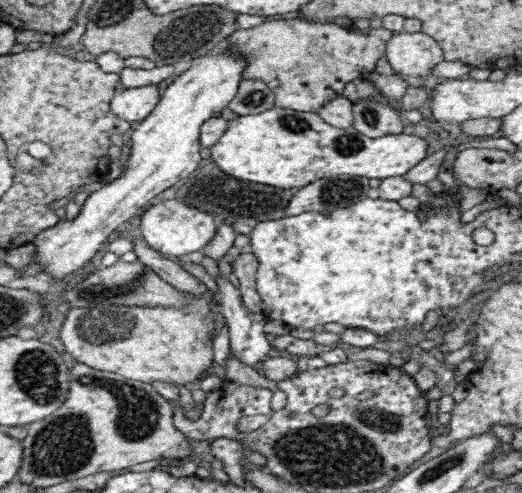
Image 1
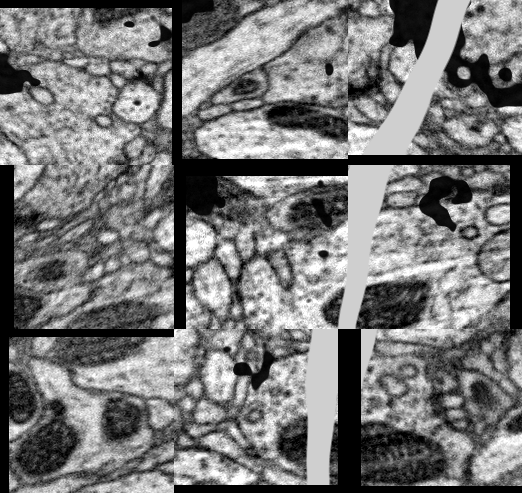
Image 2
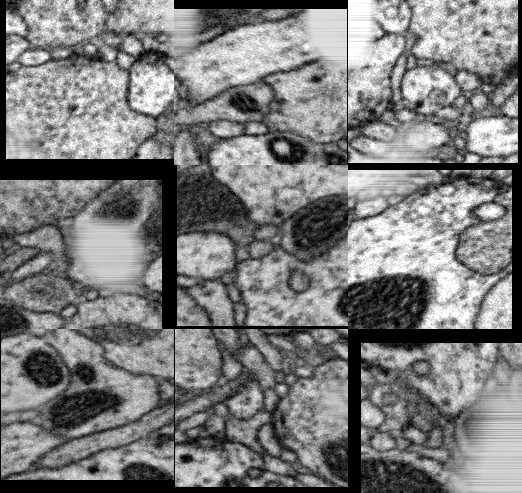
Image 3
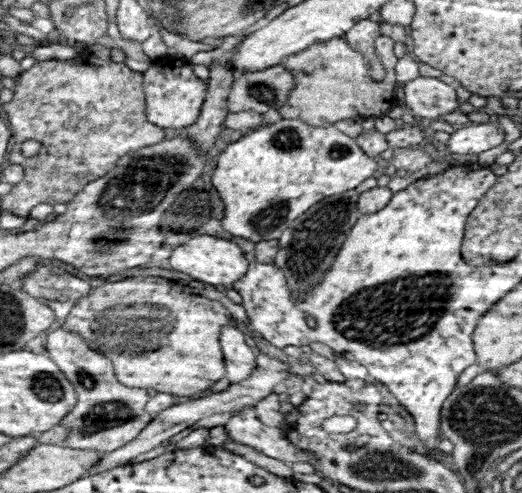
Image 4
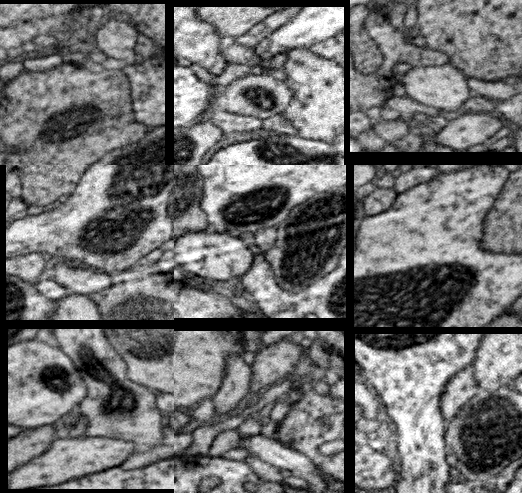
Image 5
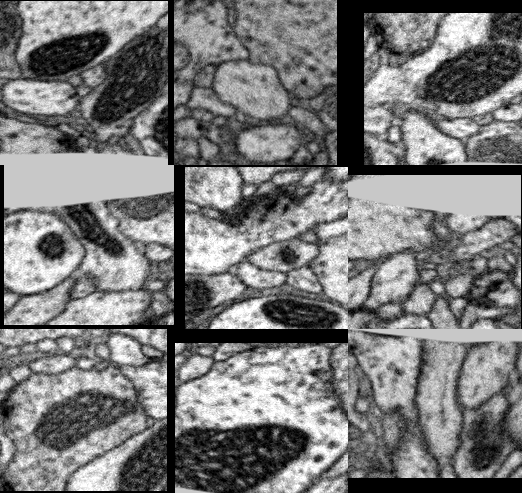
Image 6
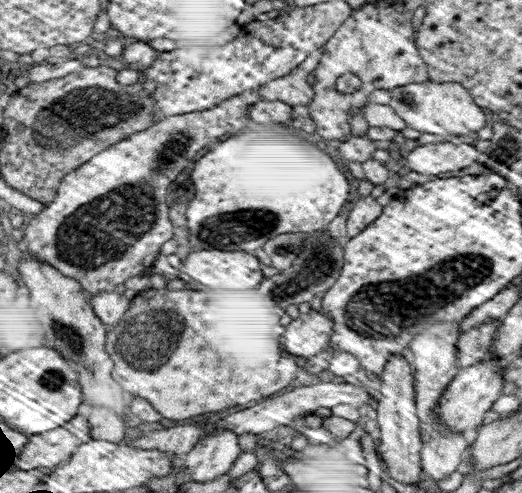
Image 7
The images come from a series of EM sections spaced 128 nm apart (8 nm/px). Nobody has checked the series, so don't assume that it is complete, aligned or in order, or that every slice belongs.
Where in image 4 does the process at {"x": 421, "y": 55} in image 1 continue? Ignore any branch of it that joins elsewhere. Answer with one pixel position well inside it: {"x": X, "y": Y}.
{"x": 426, "y": 97}

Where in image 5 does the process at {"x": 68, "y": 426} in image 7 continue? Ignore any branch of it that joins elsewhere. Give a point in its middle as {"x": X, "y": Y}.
{"x": 26, "y": 444}

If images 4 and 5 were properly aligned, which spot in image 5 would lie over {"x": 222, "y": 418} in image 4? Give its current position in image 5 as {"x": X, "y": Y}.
{"x": 219, "y": 424}

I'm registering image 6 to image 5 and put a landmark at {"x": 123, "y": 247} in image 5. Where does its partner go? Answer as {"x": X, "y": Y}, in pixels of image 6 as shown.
{"x": 481, "y": 94}

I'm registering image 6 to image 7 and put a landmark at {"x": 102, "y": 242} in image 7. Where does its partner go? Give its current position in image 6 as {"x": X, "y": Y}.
{"x": 469, "y": 85}

